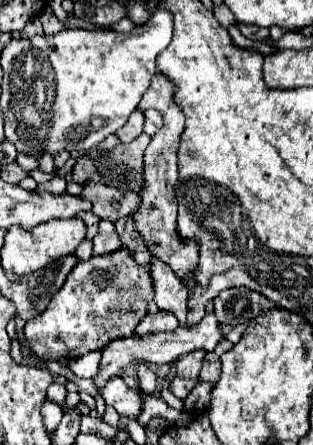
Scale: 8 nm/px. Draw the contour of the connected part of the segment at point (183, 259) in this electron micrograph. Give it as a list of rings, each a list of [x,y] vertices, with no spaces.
[[[155,73],[149,89],[145,91],[145,95],[139,103],[141,111],[145,111],[149,107],[157,109],[163,115],[163,127],[161,127],[161,131],[157,131],[153,135],[149,147],[145,149],[145,189],[143,189],[143,201],[139,205],[139,213],[135,215],[135,221],[137,221],[137,231],[143,233],[151,255],[165,261],[173,269],[173,273],[181,281],[187,283],[195,277],[195,271],[197,271],[199,243],[183,239],[177,233],[177,199],[175,199],[175,183],[177,183],[177,175],[179,175],[177,145],[179,145],[179,135],[185,125],[185,115],[181,113],[173,95],[175,95],[175,83],[171,79],[167,79],[163,73]]]

